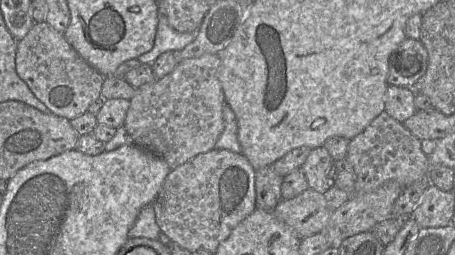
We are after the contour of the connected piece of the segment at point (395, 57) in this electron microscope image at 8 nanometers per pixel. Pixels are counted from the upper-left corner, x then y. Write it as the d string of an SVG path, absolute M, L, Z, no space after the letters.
M406 38L390 54L387 85L412 88L425 74L428 53L419 40Z

